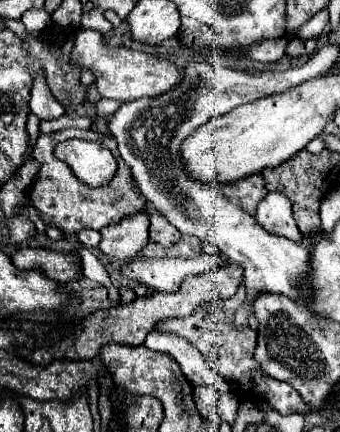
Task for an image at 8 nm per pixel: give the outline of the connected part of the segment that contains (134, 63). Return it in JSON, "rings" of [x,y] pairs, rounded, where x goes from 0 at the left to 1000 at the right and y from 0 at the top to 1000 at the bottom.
{"rings":[[[229,63],[218,72],[218,113],[212,113],[206,146],[235,164],[265,164],[282,178],[282,206],[300,225],[347,229],[365,238],[412,225],[476,220],[500,201],[512,201],[524,183],[535,183],[535,155],[518,155],[476,132],[376,113],[365,104],[329,109],[306,95],[294,72],[271,72],[247,63]]]}

